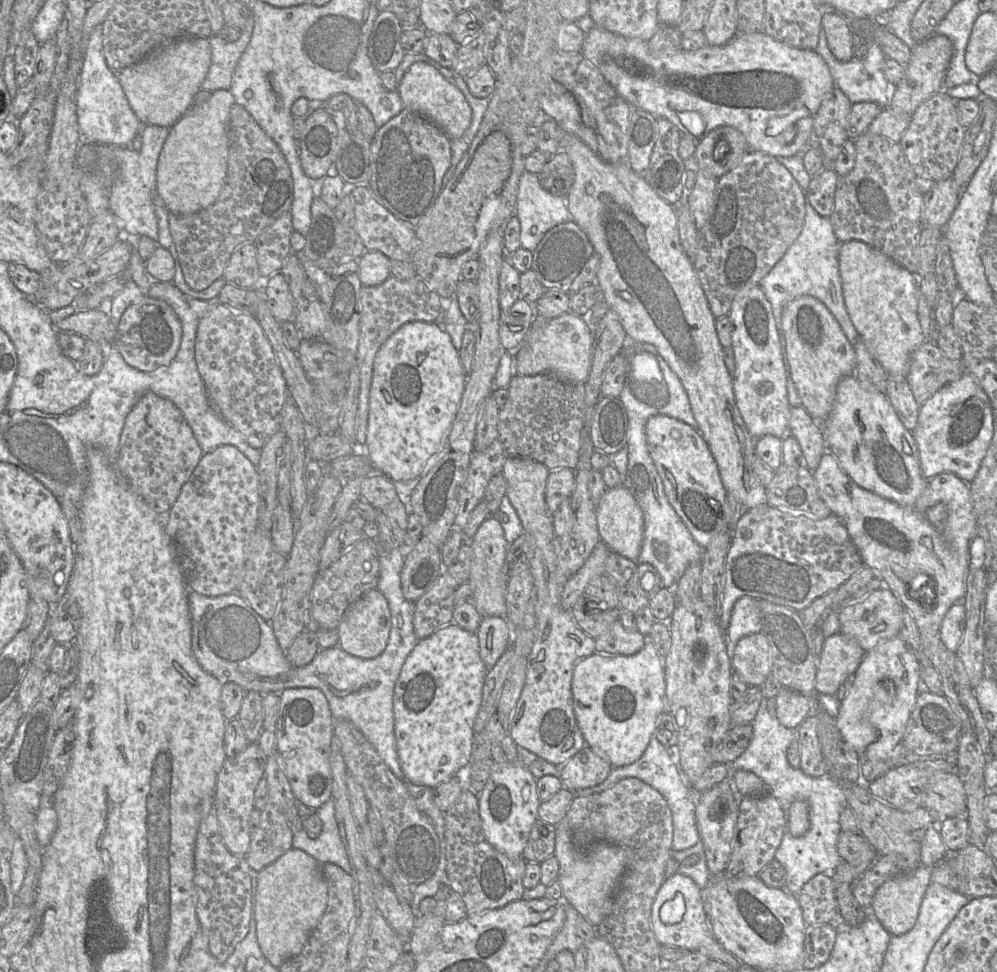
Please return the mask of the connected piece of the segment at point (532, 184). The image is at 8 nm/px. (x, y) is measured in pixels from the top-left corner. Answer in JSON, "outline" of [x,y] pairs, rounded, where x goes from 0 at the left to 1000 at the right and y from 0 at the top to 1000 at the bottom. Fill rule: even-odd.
{"outline":[[[526,176],[521,185],[517,221],[523,233],[522,254],[534,260],[553,235],[575,226],[568,204],[552,200],[542,190],[539,179],[530,176]]]}

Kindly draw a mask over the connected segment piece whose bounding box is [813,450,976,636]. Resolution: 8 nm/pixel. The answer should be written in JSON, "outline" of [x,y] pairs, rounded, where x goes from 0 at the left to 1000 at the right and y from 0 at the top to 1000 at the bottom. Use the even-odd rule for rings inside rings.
{"outline":[[[830,463],[826,465],[820,480],[815,485],[815,491],[822,511],[832,523],[835,529],[847,538],[866,579],[883,593],[887,603],[892,605],[908,627],[914,631],[923,654],[940,654],[944,640],[952,626],[964,619],[969,610],[969,593],[973,578],[972,560],[979,551],[979,532],[972,497],[954,486],[943,487],[931,494],[927,505],[917,520],[907,521],[860,499],[846,485],[839,470]],[[944,516],[951,522],[951,532],[947,540],[941,544],[929,534],[928,528],[933,522]],[[919,597],[927,599],[922,608],[930,605],[928,609],[925,609],[925,613],[935,613],[933,620],[936,619],[936,626],[933,628],[930,628],[926,621],[924,622],[916,611],[914,604]]]}

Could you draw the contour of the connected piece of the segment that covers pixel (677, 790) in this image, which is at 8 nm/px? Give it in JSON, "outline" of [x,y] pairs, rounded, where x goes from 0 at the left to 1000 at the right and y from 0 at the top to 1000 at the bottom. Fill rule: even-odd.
{"outline":[[[655,757],[645,775],[645,777],[636,785],[615,789],[611,798],[603,807],[576,815],[578,819],[591,818],[607,814],[626,800],[636,799],[644,802],[658,812],[668,823],[674,837],[675,863],[674,873],[684,876],[695,871],[703,864],[698,846],[699,817],[687,802],[681,787],[674,777],[673,772],[664,766],[661,761]]]}

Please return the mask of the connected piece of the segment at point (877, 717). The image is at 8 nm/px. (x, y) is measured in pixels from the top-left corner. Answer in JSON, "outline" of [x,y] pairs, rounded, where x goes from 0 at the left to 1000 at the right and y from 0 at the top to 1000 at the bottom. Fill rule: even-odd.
{"outline":[[[902,653],[883,659],[878,666],[869,671],[854,698],[854,707],[851,713],[843,723],[839,746],[845,761],[859,773],[864,783],[881,783],[894,780],[902,771],[920,716],[924,711],[926,711],[926,707],[922,673],[916,671]],[[888,700],[892,700],[897,704],[899,709],[898,717],[893,717],[887,708]]]}

